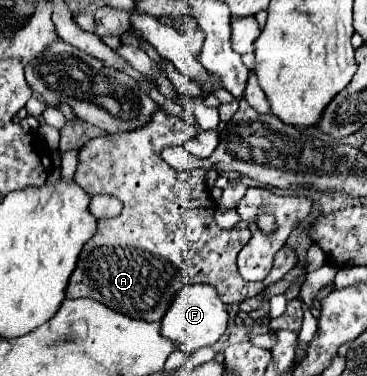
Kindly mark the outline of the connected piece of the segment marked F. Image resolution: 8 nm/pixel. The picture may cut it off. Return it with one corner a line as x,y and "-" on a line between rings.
187,285
177,293
173,299
169,311
165,313
161,321
161,333
177,343
177,349
181,349
185,355
191,355
193,351
201,347
215,345
221,335
227,331
227,305
219,299
215,287
209,285

